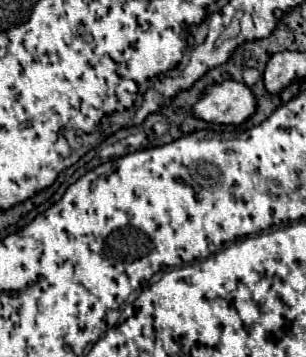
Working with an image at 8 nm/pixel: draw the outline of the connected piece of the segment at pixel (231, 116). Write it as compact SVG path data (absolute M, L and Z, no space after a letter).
M237 81L213 83L193 105L193 117L207 123L243 123L255 111L253 93Z

